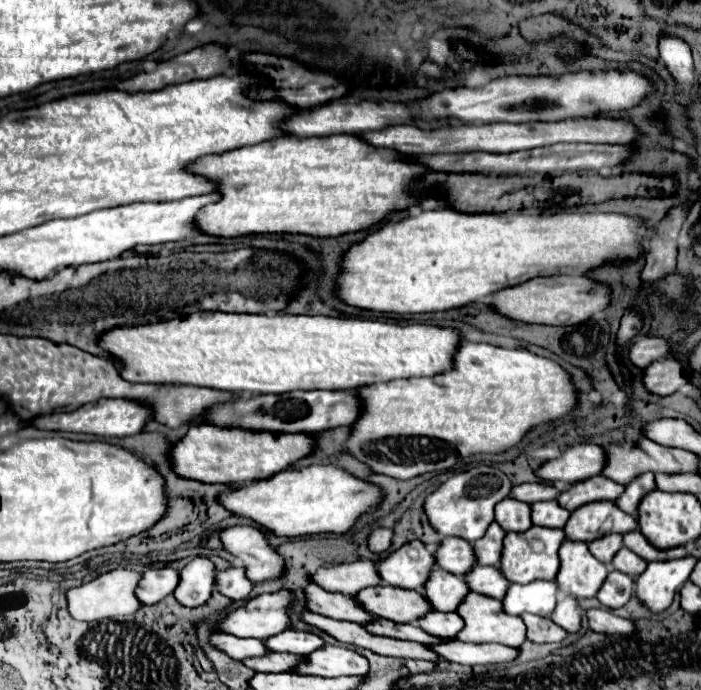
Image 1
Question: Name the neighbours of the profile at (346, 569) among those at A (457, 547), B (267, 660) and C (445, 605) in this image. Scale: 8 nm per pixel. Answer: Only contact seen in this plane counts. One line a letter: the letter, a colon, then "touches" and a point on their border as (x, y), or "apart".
A: apart
B: apart
C: apart

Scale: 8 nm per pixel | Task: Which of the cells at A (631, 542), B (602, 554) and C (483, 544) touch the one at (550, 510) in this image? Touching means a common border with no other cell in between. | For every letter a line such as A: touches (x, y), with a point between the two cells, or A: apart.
A: apart
B: apart
C: apart

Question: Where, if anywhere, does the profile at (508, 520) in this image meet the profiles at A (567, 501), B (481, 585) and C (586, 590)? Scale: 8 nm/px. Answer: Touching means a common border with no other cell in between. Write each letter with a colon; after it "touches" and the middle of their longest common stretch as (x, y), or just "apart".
A: apart
B: apart
C: apart

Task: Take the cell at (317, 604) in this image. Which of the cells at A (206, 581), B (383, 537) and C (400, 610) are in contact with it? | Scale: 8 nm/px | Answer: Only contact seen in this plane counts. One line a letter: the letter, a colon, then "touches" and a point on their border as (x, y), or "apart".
A: apart
B: apart
C: touches (362, 607)

